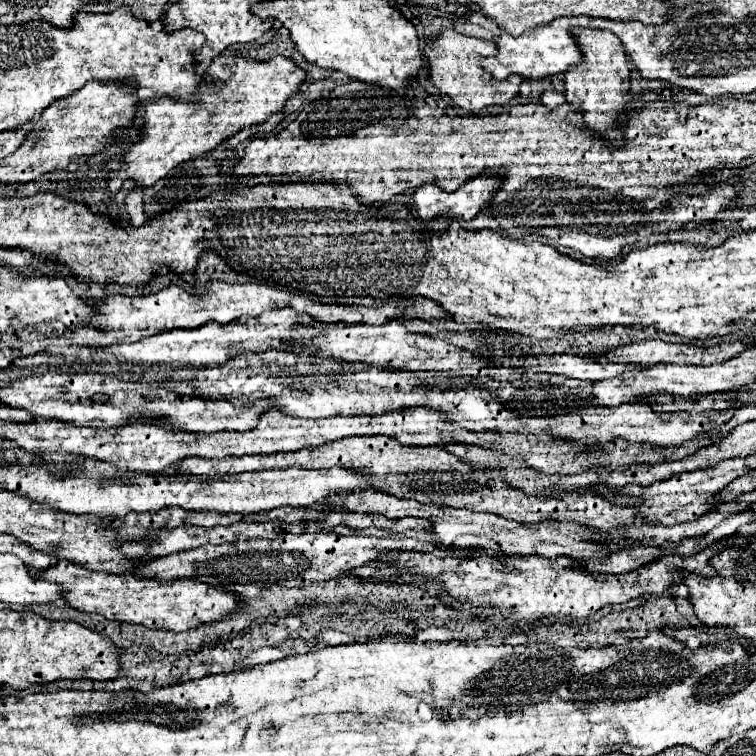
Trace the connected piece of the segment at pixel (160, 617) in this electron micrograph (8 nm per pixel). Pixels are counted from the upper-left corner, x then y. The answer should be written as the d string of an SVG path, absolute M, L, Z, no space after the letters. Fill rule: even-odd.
M57 560L55 566L39 572L37 578L43 578L47 582L59 582L63 586L63 598L71 608L83 612L95 612L105 616L107 620L143 624L147 628L161 628L171 632L185 632L205 622L217 622L233 608L241 606L229 590L207 586L193 578L157 582L157 580L137 578L133 574L117 576L107 572L95 572L65 560Z

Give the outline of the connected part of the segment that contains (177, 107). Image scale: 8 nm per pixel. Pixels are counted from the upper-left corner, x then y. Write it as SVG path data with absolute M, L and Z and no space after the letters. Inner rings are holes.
M217 56L205 70L205 80L199 86L195 100L179 102L173 98L163 98L147 104L147 124L143 128L143 136L123 156L125 160L121 162L121 168L111 172L107 180L109 192L117 194L125 180L153 186L181 162L215 150L219 142L235 136L247 126L265 122L271 114L283 110L291 94L299 92L305 76L307 74L295 62L283 56L275 56L267 62L253 62L241 56ZM211 82L223 82L223 88L217 92Z

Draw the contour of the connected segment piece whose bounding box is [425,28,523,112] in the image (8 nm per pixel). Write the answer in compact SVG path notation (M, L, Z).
M447 28L439 32L425 48L429 80L465 112L479 112L489 106L507 104L519 92L519 84L523 82L523 78L519 76L511 76L499 82L489 72L479 68L477 62L479 62L479 54L483 54L483 46L485 46L483 40L477 40L473 36L465 36Z

